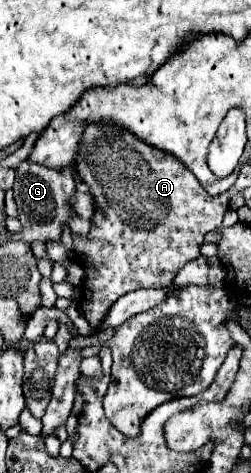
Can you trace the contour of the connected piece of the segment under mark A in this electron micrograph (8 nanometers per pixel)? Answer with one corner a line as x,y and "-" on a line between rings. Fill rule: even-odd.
95,124
85,130
75,170
77,176
91,186
91,192
97,200
97,214
91,222
89,236
85,240
73,236
79,260
93,264
93,282
87,282
83,294
83,299
87,301
83,316
91,326
99,326
99,322
103,322
107,316
107,310
123,294
139,288
169,286
175,278
175,272
199,254
205,236
221,228
224,215
229,209
229,192
209,196
199,180
187,168
183,168
175,156
165,154
163,150
153,150
153,146
139,142
131,132
121,128
117,130
115,126

